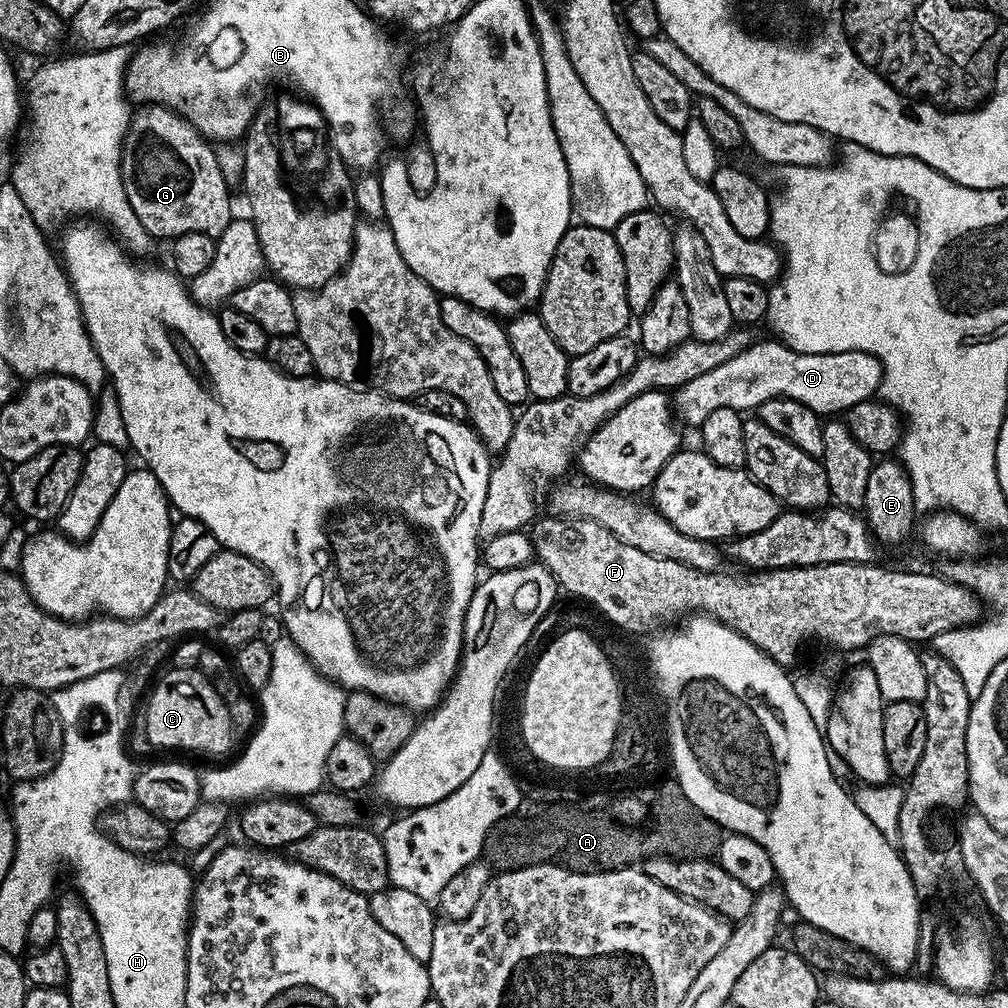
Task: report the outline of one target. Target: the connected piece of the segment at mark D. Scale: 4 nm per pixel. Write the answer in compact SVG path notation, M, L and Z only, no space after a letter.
M772 339L766 344L753 343L742 354L738 354L730 362L722 362L722 366L714 366L710 374L702 374L702 378L694 378L694 382L686 382L674 392L674 412L688 424L699 426L714 414L719 408L759 409L762 402L770 398L794 398L794 402L802 402L802 406L810 406L821 418L831 417L833 414L843 414L850 406L858 406L858 402L873 399L879 393L882 382L882 366L878 358L865 352L835 352L834 354L806 354L796 352L779 339Z

